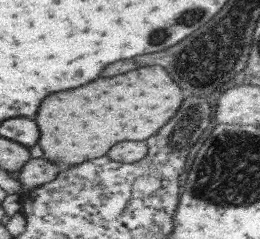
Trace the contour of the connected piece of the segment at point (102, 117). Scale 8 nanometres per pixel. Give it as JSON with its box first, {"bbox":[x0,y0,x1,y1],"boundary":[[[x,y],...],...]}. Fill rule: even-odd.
{"bbox":[33,67,183,170],"boundary":[[[141,67],[141,69],[127,71],[127,73],[121,73],[115,77],[95,79],[77,89],[59,91],[59,93],[47,95],[47,99],[43,99],[43,103],[37,111],[37,117],[33,119],[39,127],[37,145],[43,151],[42,158],[45,161],[55,163],[60,170],[63,170],[71,165],[79,165],[87,159],[105,155],[109,151],[109,147],[119,141],[143,141],[143,139],[155,135],[167,123],[167,119],[173,117],[173,113],[177,111],[181,101],[183,101],[181,89],[161,67]]]}

